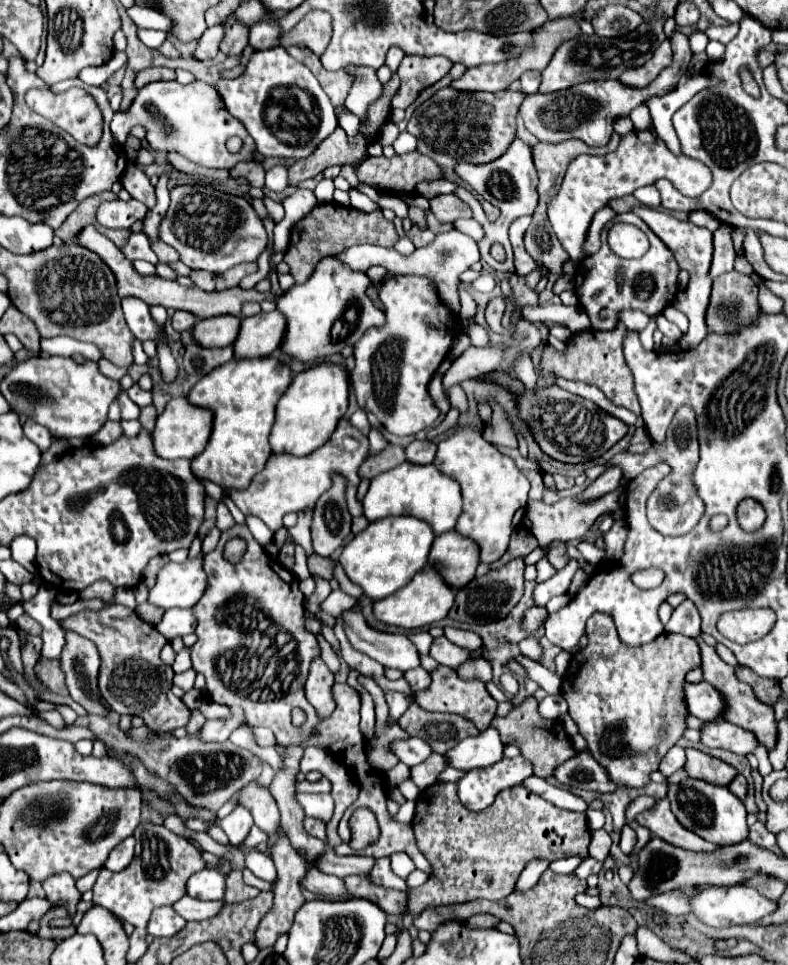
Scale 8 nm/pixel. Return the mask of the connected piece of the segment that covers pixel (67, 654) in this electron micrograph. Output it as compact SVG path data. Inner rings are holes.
M66 629L64 633L66 633L66 645L60 663L66 673L66 685L70 697L78 705L82 705L88 713L106 715L108 711L98 701L98 687L96 687L96 675L100 667L98 649L92 645L92 641L80 637L74 631Z

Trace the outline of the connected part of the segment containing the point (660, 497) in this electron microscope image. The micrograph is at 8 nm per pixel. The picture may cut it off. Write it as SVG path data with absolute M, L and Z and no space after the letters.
M682 407L676 413L672 427L668 429L666 443L662 447L652 445L646 453L623 451L611 459L606 464L606 468L617 465L621 467L624 478L631 480L638 473L642 473L646 467L658 463L658 459L668 461L672 471L664 481L658 483L656 495L650 495L650 499L648 499L648 521L652 523L652 527L656 527L664 535L684 535L684 533L692 531L696 527L696 523L700 521L700 515L704 515L704 501L698 497L696 485L692 481L692 473L698 463L698 435L696 435L696 417L690 407Z

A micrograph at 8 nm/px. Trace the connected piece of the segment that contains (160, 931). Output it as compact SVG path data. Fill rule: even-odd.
M158 907L156 911L152 911L148 933L154 937L172 937L184 927L184 923L186 921L172 907Z

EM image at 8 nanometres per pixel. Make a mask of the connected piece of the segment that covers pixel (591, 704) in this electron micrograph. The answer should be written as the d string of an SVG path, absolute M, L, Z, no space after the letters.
M596 613L586 623L588 647L574 653L570 667L562 679L562 697L568 701L568 713L578 725L580 735L586 739L590 753L608 771L610 779L620 787L642 787L648 783L648 775L658 769L660 759L668 753L672 745L682 737L686 725L686 707L682 697L684 675L702 665L700 647L696 639L662 633L650 645L644 647L624 647L618 639L614 619L606 613Z

